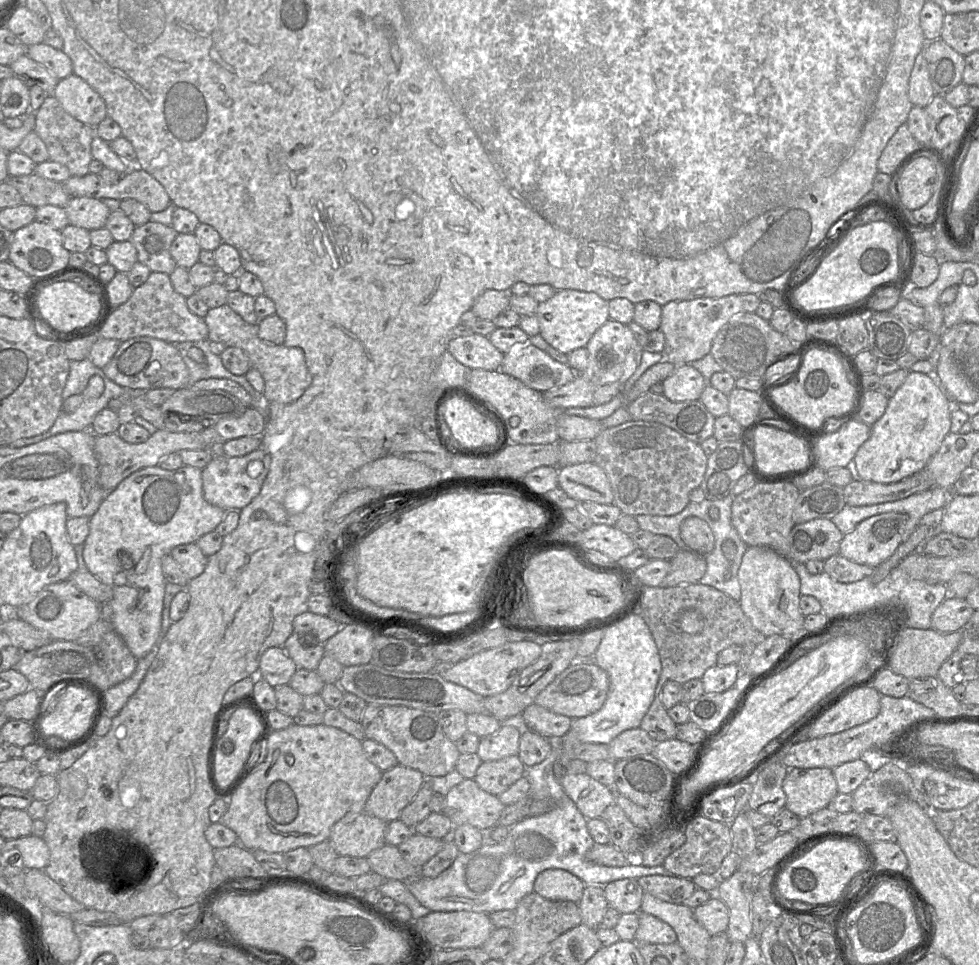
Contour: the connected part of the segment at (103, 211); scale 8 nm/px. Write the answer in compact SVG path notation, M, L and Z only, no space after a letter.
M85 196L70 197L64 209L70 224L89 231L104 227L111 212L100 199Z

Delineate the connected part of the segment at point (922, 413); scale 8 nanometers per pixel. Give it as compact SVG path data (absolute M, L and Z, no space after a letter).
M909 371L903 384L889 398L883 416L871 426L870 437L859 447L852 461L855 476L863 481L892 484L921 471L938 451L951 427L951 403L927 374Z

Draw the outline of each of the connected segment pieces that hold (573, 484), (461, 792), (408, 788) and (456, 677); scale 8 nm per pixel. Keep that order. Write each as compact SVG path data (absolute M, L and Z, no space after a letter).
M595 462L558 466L558 486L579 502L614 502L606 472Z
M464 779L460 784L451 788L445 796L443 813L451 819L454 826L469 824L485 833L498 825L498 820L504 808L505 805L502 804L498 796L484 791L474 779Z
M401 764L383 771L366 801L364 812L385 822L398 819L426 780L420 771Z
M507 641L498 647L483 650L453 664L442 671L442 675L447 681L463 686L483 697L489 697L507 690L516 677L539 658L541 651L541 645L532 641Z

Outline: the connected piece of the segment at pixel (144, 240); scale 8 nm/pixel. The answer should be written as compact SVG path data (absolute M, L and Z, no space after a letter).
M148 221L136 226L128 239L137 250L138 262L146 265L151 272L161 272L170 275L177 264L170 254L170 246L178 232L171 226L159 222Z

